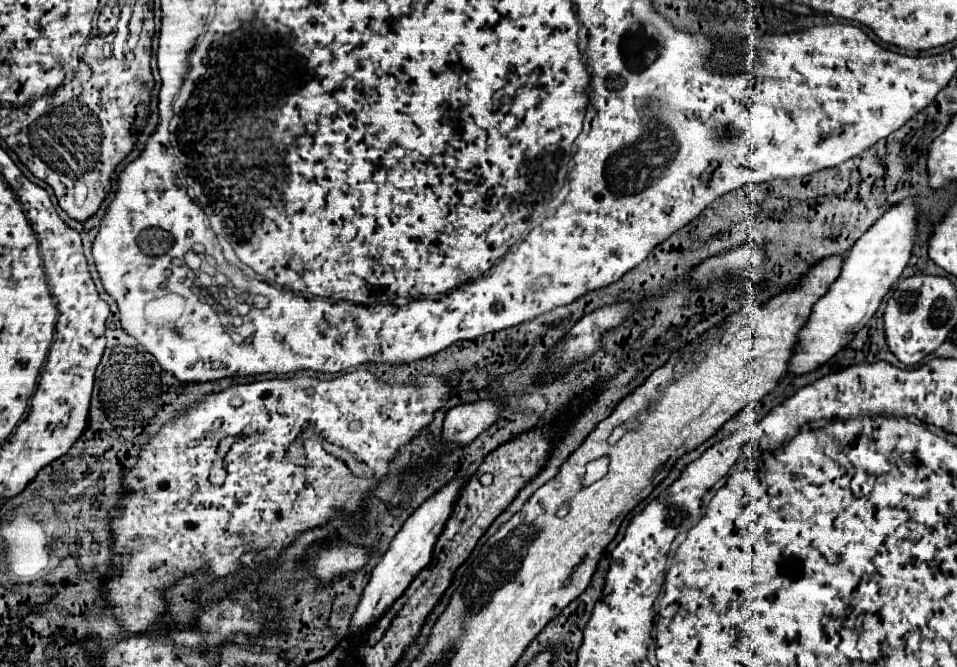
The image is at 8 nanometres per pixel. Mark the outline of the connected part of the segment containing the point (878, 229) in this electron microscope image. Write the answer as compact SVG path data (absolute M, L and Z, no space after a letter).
M906 200L884 214L848 252L842 264L840 276L832 282L828 292L812 306L808 322L802 326L796 350L788 362L788 372L808 374L826 364L838 354L854 334L874 316L880 300L886 296L890 286L898 280L910 260L910 252L916 240L916 206Z

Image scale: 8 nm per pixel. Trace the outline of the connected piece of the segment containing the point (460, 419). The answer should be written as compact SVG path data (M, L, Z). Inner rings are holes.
M480 400L474 404L460 404L446 414L444 440L466 446L486 428L490 428L502 412L500 400Z

